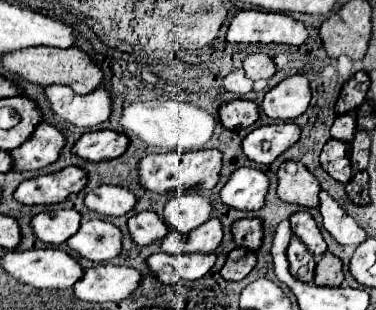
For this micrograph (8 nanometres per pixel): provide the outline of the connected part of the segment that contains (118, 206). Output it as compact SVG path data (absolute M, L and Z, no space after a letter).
M98 186L84 196L84 204L102 216L124 216L134 208L136 196L122 186Z

